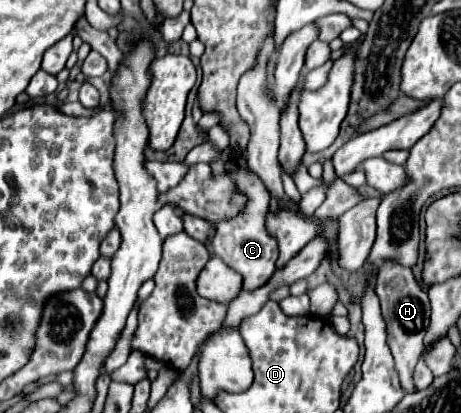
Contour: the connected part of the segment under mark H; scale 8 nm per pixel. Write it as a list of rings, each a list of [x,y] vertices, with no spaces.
[[[384,262],[378,272],[376,294],[380,296],[382,316],[388,324],[388,346],[396,360],[402,388],[406,392],[416,392],[412,384],[412,368],[416,366],[416,360],[422,352],[422,338],[424,338],[424,330],[428,328],[428,318],[430,318],[430,302],[428,302],[426,288],[414,280],[410,268],[400,266],[398,262]]]

